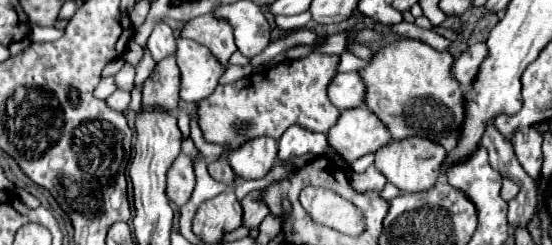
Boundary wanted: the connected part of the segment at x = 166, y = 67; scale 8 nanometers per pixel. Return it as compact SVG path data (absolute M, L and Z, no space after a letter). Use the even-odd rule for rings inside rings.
M175 57L161 59L143 83L143 105L175 111L179 103L179 67Z

